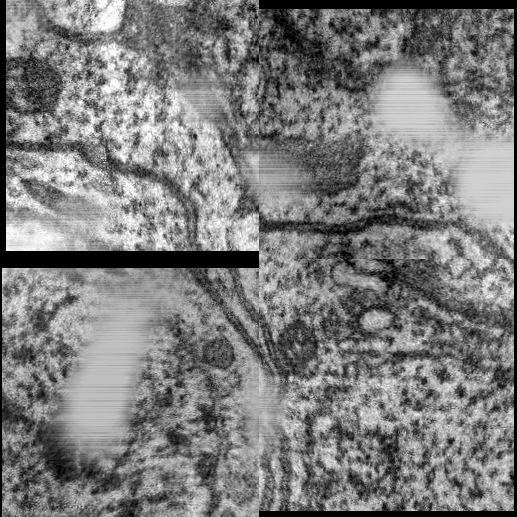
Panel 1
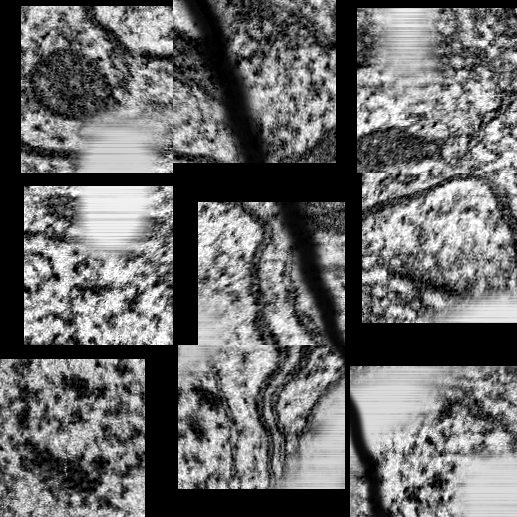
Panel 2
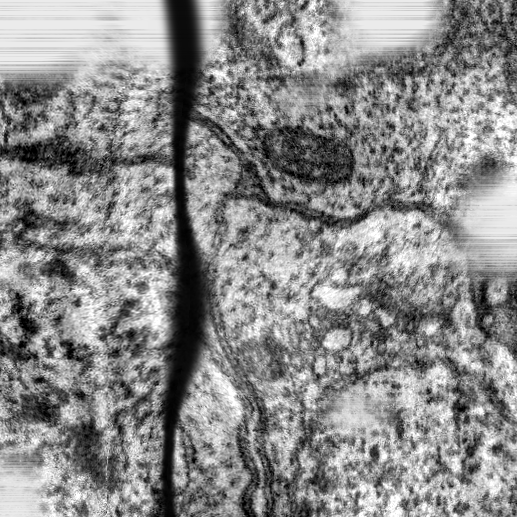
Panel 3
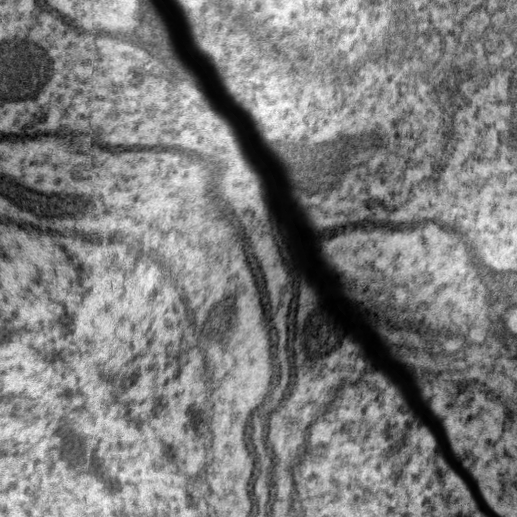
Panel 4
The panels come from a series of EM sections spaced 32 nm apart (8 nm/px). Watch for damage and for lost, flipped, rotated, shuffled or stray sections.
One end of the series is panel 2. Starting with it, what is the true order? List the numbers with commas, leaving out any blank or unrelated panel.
2, 4, 1, 3

